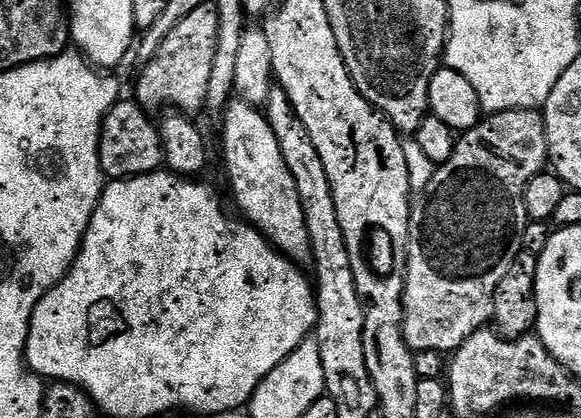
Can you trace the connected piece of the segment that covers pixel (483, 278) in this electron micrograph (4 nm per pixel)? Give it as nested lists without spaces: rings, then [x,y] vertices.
[[[537,109],[505,110],[499,114],[483,117],[477,126],[465,131],[455,141],[452,156],[448,161],[441,163],[435,169],[432,180],[428,180],[428,184],[417,191],[416,197],[410,204],[408,236],[406,237],[406,249],[404,251],[404,281],[402,283],[402,338],[410,351],[453,352],[459,350],[464,344],[464,340],[468,340],[468,336],[472,336],[487,325],[492,314],[492,279],[507,257],[506,249],[509,248],[510,237],[514,234],[514,217],[520,214],[522,193],[528,184],[528,180],[532,180],[532,176],[543,173],[547,162],[545,117]]]

